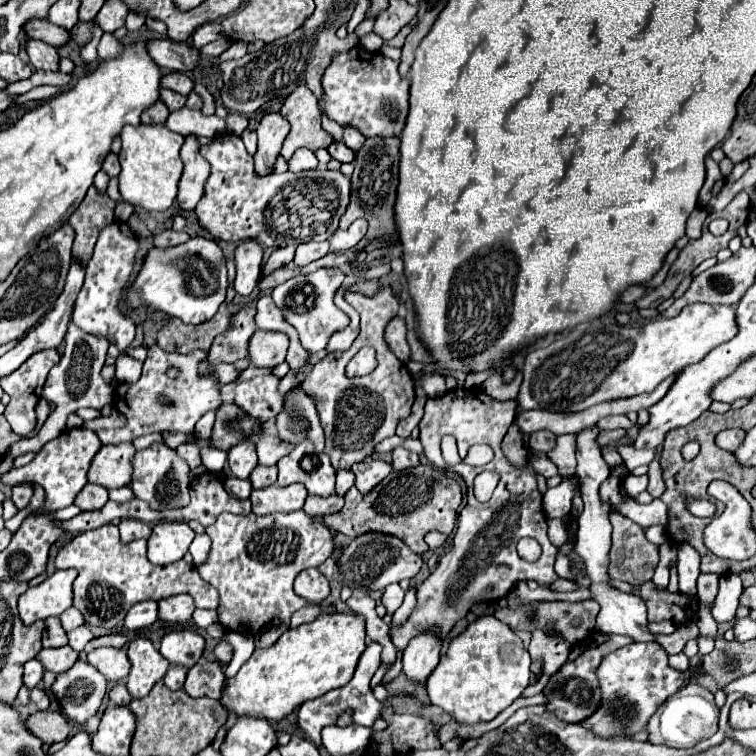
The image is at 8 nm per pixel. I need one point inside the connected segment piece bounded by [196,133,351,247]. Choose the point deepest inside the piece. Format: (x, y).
(232, 208)

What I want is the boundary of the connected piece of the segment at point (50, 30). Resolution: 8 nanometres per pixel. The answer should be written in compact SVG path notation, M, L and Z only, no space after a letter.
M30 19L24 25L22 31L24 31L26 37L42 39L42 41L54 45L54 47L60 47L60 45L64 45L70 39L70 33L62 31L60 27L54 27L48 19Z

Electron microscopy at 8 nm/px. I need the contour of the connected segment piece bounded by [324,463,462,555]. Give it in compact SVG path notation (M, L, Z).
M424 463L404 471L392 471L366 495L362 495L356 487L352 487L344 495L344 499L346 507L342 511L324 517L324 523L330 529L344 533L352 539L370 531L394 535L402 539L414 553L422 555L428 551L424 545L424 535L428 531L436 529L450 535L456 529L458 507L462 503L462 489L456 479L446 477L446 473Z

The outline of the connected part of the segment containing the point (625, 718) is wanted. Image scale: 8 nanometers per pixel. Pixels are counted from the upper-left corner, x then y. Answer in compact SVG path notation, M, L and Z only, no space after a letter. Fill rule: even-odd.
M630 643L610 653L598 669L602 707L584 723L602 737L630 737L642 731L654 711L684 685L684 675L668 667L666 651L656 643Z

